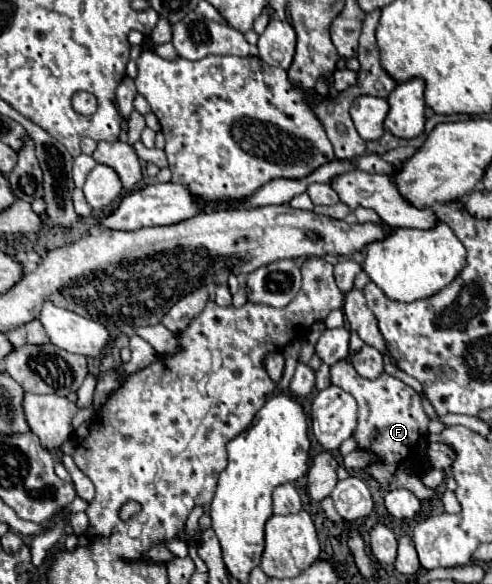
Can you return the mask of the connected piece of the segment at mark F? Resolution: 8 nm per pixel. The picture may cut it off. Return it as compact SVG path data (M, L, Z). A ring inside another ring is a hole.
M339 361L331 365L331 383L351 393L359 405L359 421L353 437L357 439L359 447L371 449L379 455L379 461L369 465L367 473L371 473L379 481L381 489L391 491L397 487L405 487L413 491L419 499L433 499L435 491L427 489L421 483L421 473L429 469L425 459L429 417L423 411L421 397L417 395L417 391L387 373L381 373L373 381L363 379L361 375L357 375L349 361ZM413 469L417 471L417 475L411 475Z

